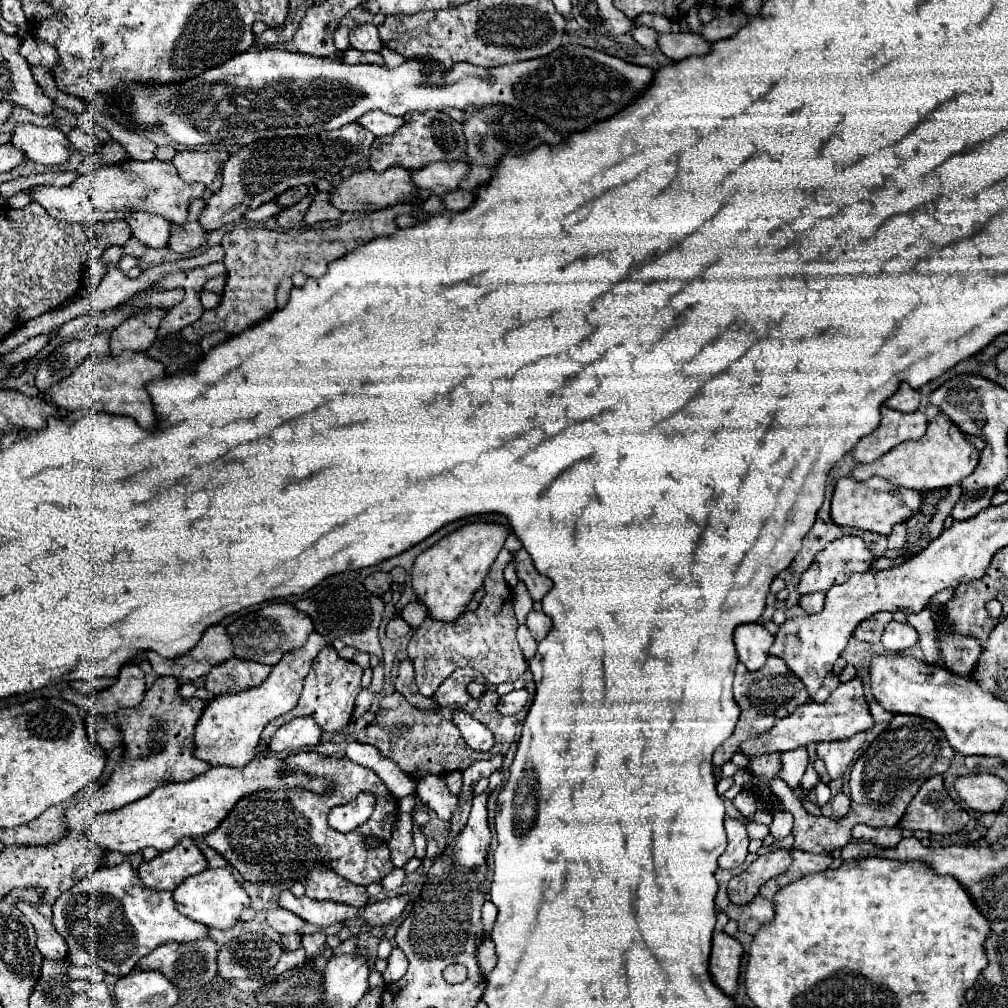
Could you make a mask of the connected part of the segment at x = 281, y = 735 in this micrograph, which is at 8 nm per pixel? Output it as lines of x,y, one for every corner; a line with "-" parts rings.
297,717
271,735
267,751
299,751
301,747
315,747
319,741
321,727
311,717

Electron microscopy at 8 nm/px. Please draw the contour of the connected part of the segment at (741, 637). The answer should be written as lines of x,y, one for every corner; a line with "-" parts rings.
759,623
739,625
735,629
735,645
739,661
749,671
757,671
767,661
769,647
773,645
773,635

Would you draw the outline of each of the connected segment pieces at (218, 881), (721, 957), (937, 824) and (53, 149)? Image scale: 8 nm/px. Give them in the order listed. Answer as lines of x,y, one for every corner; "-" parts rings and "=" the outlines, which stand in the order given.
207,869
197,875
187,877
173,891
173,899
179,913
215,929
231,929
239,921
241,911
249,907
247,893
243,891
243,887
237,883
237,879
233,877
229,869
=
715,933
713,935
713,951
711,951
711,959
709,959
709,973
711,973
713,983
729,997
737,989
741,955
743,955
743,947
739,945
737,939
733,939
727,933
=
941,775
931,777
909,803
905,817
899,821
901,829
929,831
935,835
959,833
967,827
969,815
963,811
943,787
=
17,123
11,131
11,145
43,165
59,165
71,157
71,143
55,127
37,127
33,123

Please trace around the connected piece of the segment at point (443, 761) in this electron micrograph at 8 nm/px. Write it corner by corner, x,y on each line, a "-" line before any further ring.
471,667
457,669
451,677
447,677
447,681
443,681
443,685
433,695
435,703
439,705
439,711
435,711
435,713
417,711
399,693
397,693
397,697
395,697
395,693
385,695
383,701
381,701
381,705
379,705
379,711
375,713
375,721
371,725
367,725
363,731
359,731
355,735
355,741
377,747
379,753
385,759
391,759
395,765
401,767
401,771
405,771
407,775
417,777
417,779
423,777
423,775
427,775
427,773
429,775
443,775
443,773
451,773
451,771
465,771
471,763
475,763
479,759
487,759
489,753
471,751
465,745
465,741
461,739
459,729
451,721
451,715
453,715
455,709
463,709
463,711
471,713
475,719
479,719
483,725
487,725
493,731
495,741
503,743
503,755
505,755
509,751
509,745
515,739
519,721
517,721
517,717
505,717
505,715
501,715
497,711
497,699
499,699
499,695
497,695
495,689
491,691
489,685
487,685
487,691
485,691
485,695
481,699
473,699
467,693
467,685
471,681
487,683
479,675
479,671
475,671

